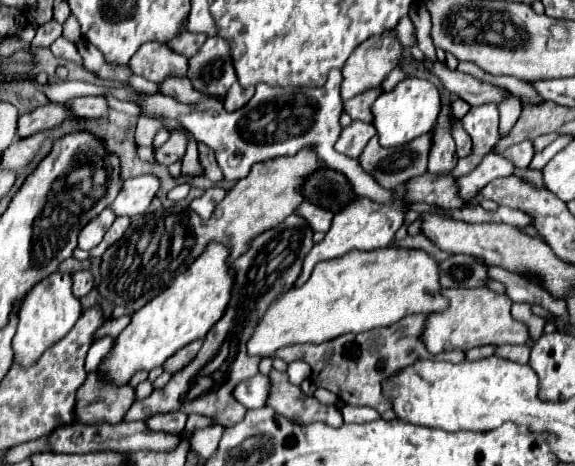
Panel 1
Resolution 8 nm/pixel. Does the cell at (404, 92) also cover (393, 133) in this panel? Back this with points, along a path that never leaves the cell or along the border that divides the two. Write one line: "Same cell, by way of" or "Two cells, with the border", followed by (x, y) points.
Same cell, by way of (390, 130)

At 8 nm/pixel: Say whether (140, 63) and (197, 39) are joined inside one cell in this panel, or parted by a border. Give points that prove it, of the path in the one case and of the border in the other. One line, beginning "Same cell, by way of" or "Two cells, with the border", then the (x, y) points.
Two cells, with the border (167, 43), (168, 48), (171, 48), (174, 52), (177, 52), (178, 54), (181, 54), (182, 56), (185, 56), (189, 59)

